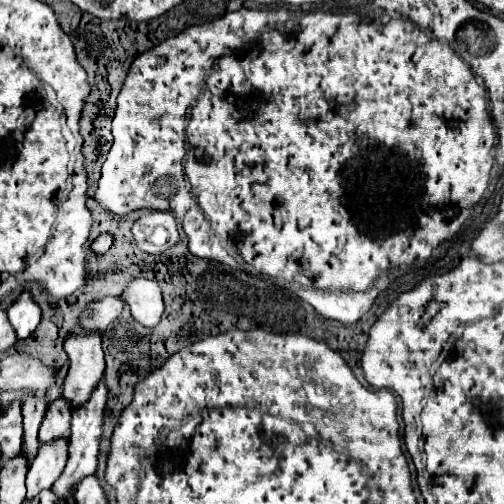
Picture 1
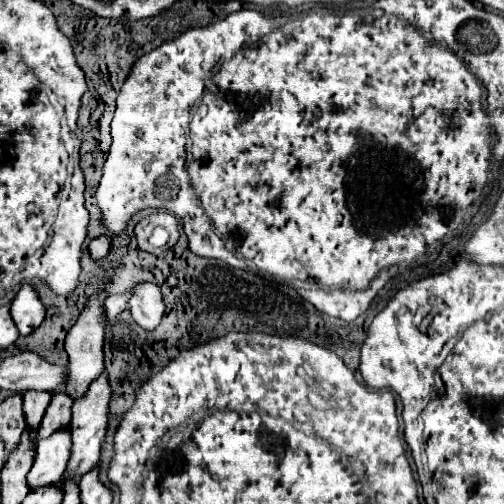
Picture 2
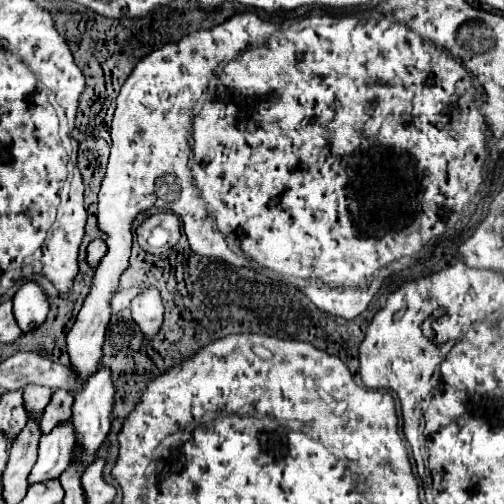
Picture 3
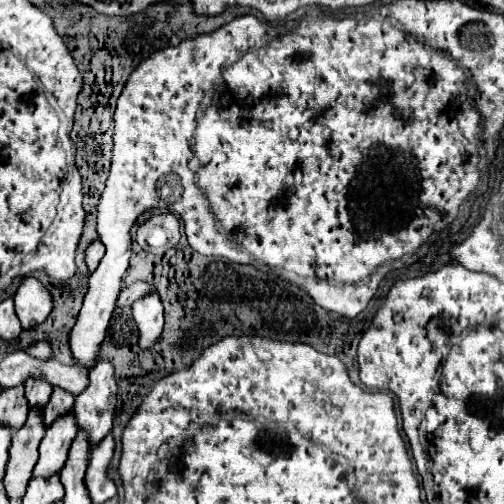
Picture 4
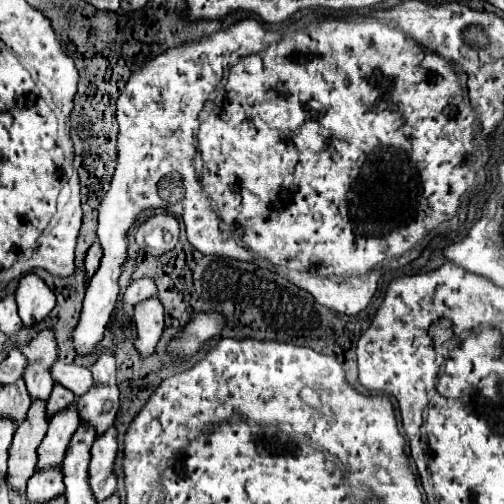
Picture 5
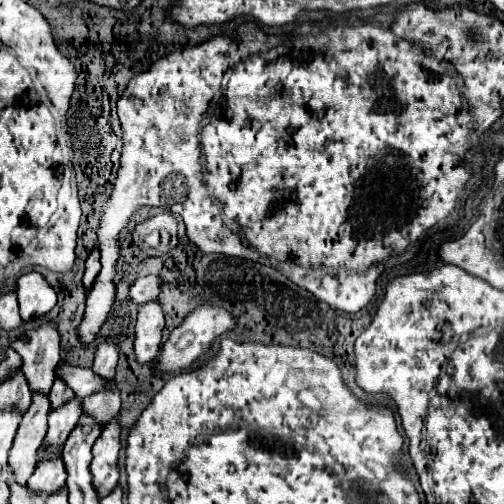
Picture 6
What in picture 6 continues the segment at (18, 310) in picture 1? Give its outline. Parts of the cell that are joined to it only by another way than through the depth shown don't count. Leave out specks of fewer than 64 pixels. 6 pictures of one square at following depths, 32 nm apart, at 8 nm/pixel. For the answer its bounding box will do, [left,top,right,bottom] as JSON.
[16,270,56,320]

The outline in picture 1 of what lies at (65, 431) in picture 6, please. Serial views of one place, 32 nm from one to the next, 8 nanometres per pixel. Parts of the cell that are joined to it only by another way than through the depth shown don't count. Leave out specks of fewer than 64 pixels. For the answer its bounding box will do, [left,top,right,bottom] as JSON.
[26,440,68,498]

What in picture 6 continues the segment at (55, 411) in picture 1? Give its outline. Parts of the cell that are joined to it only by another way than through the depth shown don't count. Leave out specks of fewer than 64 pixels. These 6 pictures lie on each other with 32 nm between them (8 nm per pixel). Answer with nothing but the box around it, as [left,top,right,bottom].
[48,376,74,408]

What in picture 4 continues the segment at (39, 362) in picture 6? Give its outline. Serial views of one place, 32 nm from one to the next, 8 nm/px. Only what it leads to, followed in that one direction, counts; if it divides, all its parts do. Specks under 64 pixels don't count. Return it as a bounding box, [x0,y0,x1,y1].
[24,340,54,406]

